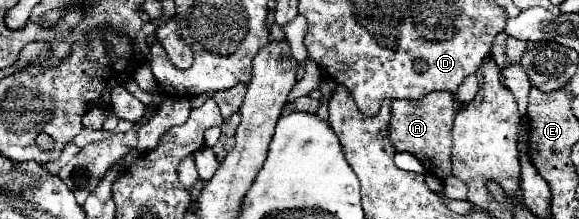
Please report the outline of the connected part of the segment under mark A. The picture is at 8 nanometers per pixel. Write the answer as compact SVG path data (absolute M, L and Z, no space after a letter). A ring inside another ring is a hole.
M428 93L418 103L408 99L392 101L391 119L388 136L394 141L396 151L412 153L420 159L420 163L428 169L428 173L440 177L444 193L450 199L466 199L466 185L452 175L450 169L450 147L452 147L452 123L462 105L456 101L454 93Z

